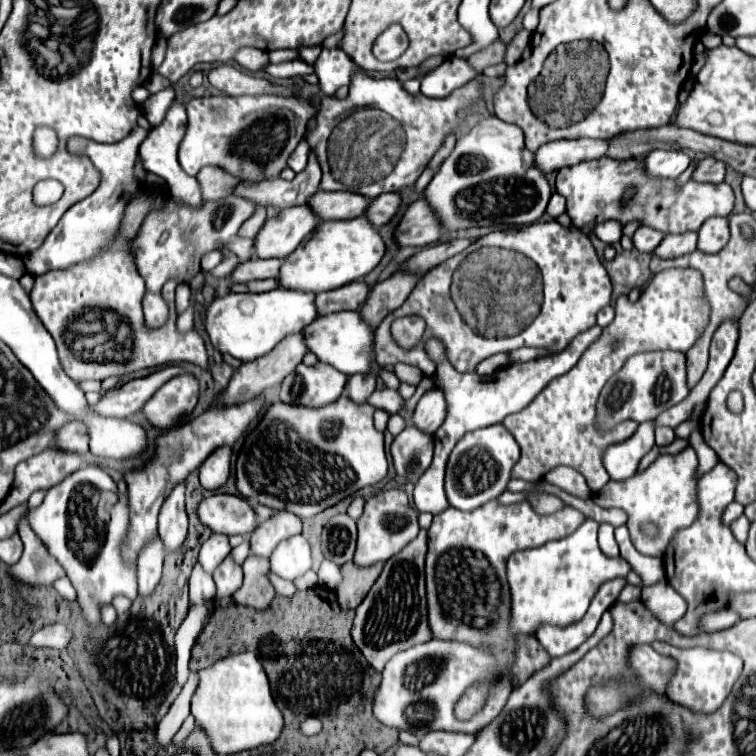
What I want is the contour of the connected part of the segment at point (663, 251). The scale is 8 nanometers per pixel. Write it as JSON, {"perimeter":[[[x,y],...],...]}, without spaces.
{"perimeter":[[[688,232],[688,234],[668,234],[664,236],[662,244],[654,250],[656,256],[660,258],[678,258],[678,256],[684,256],[692,250],[696,250],[696,240],[698,240],[698,234],[696,232]]]}

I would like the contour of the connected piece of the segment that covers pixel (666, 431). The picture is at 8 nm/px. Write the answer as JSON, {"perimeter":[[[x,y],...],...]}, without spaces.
{"perimeter":[[[660,426],[660,428],[656,428],[656,444],[658,446],[666,446],[666,444],[670,444],[674,440],[674,430],[672,428],[664,428],[664,426]]]}

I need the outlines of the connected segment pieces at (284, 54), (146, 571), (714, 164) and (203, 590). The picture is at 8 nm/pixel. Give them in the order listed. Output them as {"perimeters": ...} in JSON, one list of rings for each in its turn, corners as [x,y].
{"perimeters":[[[[272,50],[272,52],[268,52],[268,56],[270,56],[270,62],[272,62],[272,64],[300,58],[300,56],[298,56],[298,50]]],[[[160,536],[152,538],[144,550],[140,550],[138,558],[138,592],[140,596],[148,596],[154,592],[154,588],[160,582],[162,576],[162,560],[164,560],[164,544],[160,542]]],[[[706,156],[706,158],[700,158],[696,168],[694,168],[694,174],[692,174],[692,180],[694,182],[712,182],[712,184],[718,184],[724,180],[724,174],[726,174],[726,164],[712,158],[712,156]]],[[[196,562],[192,574],[190,574],[190,604],[204,604],[214,598],[214,580],[212,574],[208,574],[200,562]]]]}

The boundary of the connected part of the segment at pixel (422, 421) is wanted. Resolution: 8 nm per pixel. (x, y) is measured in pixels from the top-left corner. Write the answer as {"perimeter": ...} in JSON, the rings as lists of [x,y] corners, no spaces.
{"perimeter":[[[432,388],[420,398],[420,402],[418,402],[416,410],[414,410],[412,422],[420,430],[434,434],[438,430],[438,426],[444,422],[444,418],[446,418],[444,392],[442,392],[442,388]]]}

